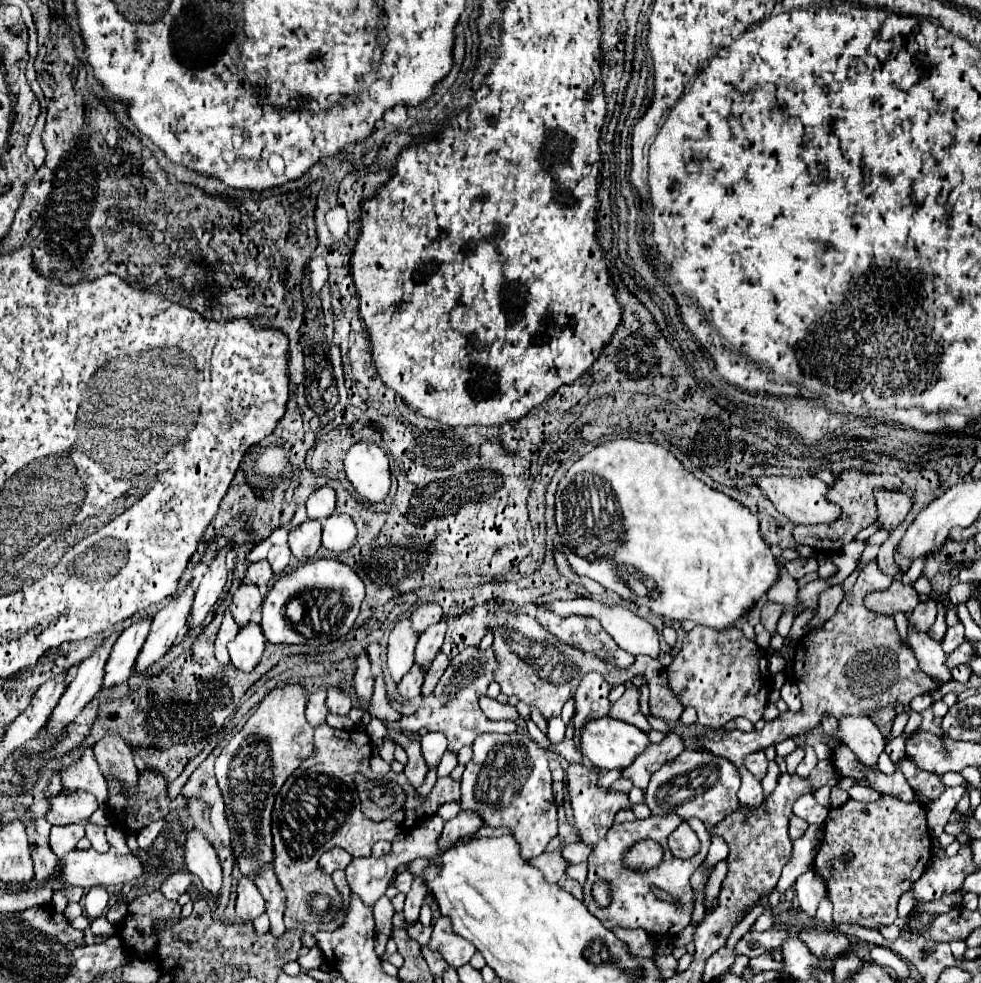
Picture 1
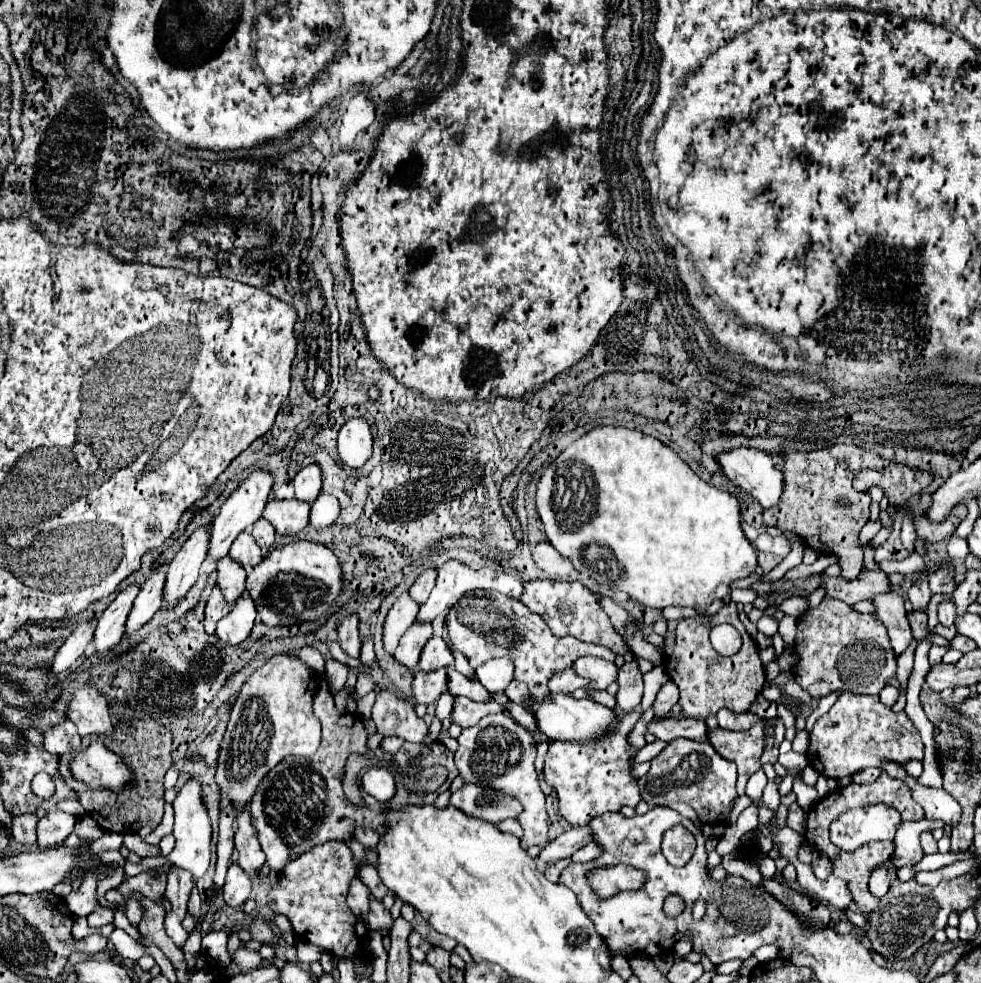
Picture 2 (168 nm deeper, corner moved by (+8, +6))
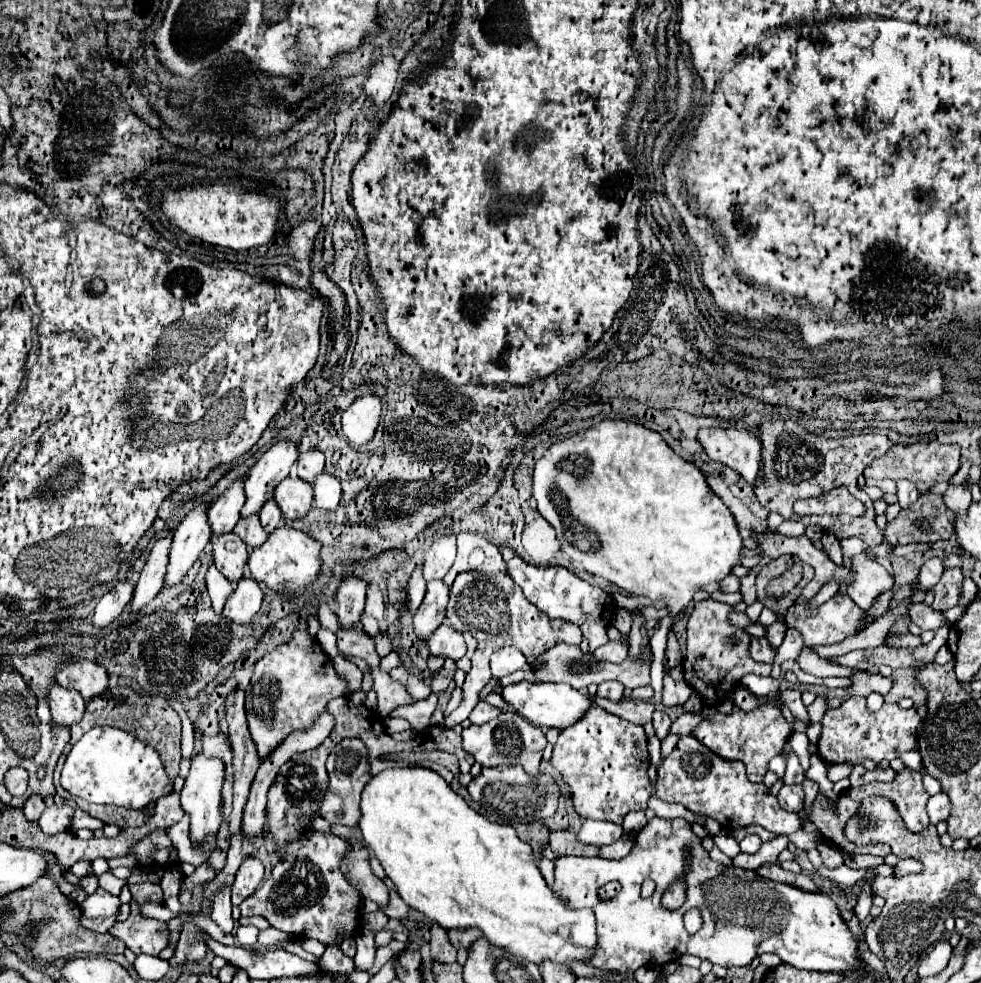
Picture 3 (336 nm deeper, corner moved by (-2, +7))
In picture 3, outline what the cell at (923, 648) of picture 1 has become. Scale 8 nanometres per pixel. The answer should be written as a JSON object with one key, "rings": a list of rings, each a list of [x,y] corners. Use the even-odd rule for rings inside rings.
{"rings":[[[856,554],[852,558],[852,568],[854,584],[848,584],[846,592],[864,612],[876,604],[880,594],[896,588],[894,576],[888,574],[878,562],[868,560],[864,554]]]}

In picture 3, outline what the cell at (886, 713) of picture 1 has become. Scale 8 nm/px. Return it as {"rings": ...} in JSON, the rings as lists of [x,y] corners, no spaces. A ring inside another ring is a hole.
{"rings":[[[854,696],[844,700],[838,708],[826,710],[822,718],[822,734],[818,740],[818,754],[828,764],[862,764],[864,760],[894,760],[904,752],[918,750],[918,726],[922,724],[922,716],[916,708],[902,710],[894,702],[884,702],[878,712],[870,712],[866,708],[866,700]]]}

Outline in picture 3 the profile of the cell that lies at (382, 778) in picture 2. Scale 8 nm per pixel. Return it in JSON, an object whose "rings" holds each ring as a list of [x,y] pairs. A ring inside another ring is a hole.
{"rings":[[[386,768],[384,772],[380,772],[378,776],[374,776],[364,792],[362,792],[362,802],[360,802],[360,810],[362,810],[362,820],[360,820],[360,830],[362,830],[362,836],[364,836],[364,842],[368,848],[374,850],[376,858],[380,860],[382,868],[386,870],[386,876],[396,884],[402,900],[422,912],[424,916],[428,916],[430,920],[438,922],[444,930],[452,930],[452,928],[480,928],[484,938],[504,950],[504,952],[510,952],[514,956],[520,956],[528,962],[534,962],[534,964],[542,964],[544,960],[550,960],[550,962],[556,962],[556,964],[562,964],[562,966],[568,966],[572,962],[582,962],[582,964],[588,964],[596,952],[596,924],[594,924],[594,912],[590,912],[588,908],[582,908],[582,910],[576,910],[576,908],[570,908],[566,904],[566,900],[562,900],[560,896],[556,896],[556,892],[546,884],[536,860],[534,860],[534,850],[528,842],[522,842],[516,834],[516,830],[512,826],[502,826],[502,824],[496,824],[496,822],[490,822],[486,820],[482,814],[478,814],[476,810],[472,810],[462,796],[458,796],[446,782],[440,774],[436,774],[434,770],[428,770],[428,768]]]}

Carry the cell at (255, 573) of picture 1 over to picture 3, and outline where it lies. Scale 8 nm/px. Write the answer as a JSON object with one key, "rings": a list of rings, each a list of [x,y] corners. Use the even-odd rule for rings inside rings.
{"rings":[[[250,516],[250,520],[238,520],[238,524],[234,526],[234,534],[240,536],[248,548],[258,548],[268,538],[264,528],[260,526],[258,516]]]}

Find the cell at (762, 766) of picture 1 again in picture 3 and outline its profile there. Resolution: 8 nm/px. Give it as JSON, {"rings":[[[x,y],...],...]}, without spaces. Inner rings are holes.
{"rings":[[[734,706],[732,714],[712,714],[706,716],[696,730],[692,732],[702,744],[726,760],[740,760],[746,764],[746,773],[750,782],[762,782],[768,772],[768,762],[782,752],[784,740],[790,736],[790,728],[782,712],[774,706],[760,706],[752,712],[742,712]]]}

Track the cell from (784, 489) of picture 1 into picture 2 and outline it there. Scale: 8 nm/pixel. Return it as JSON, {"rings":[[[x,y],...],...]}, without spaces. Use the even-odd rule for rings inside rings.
{"rings":[[[738,447],[716,455],[716,461],[720,471],[740,489],[750,493],[762,507],[778,505],[784,481],[768,453],[752,447]]]}

